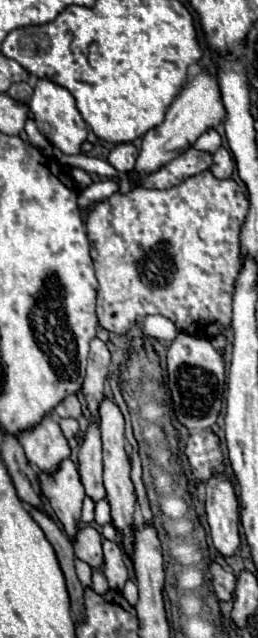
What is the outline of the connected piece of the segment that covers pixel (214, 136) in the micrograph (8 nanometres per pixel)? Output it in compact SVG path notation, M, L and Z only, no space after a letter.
M207 130L205 134L201 134L201 136L199 136L199 140L195 142L195 148L197 148L197 150L205 150L205 152L211 152L211 154L213 154L221 144L222 138L218 132L215 132L215 130Z

